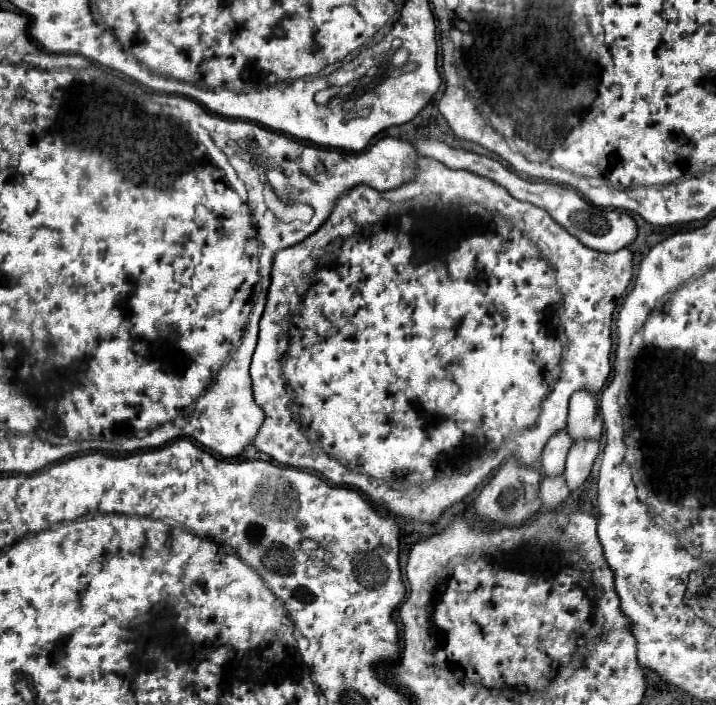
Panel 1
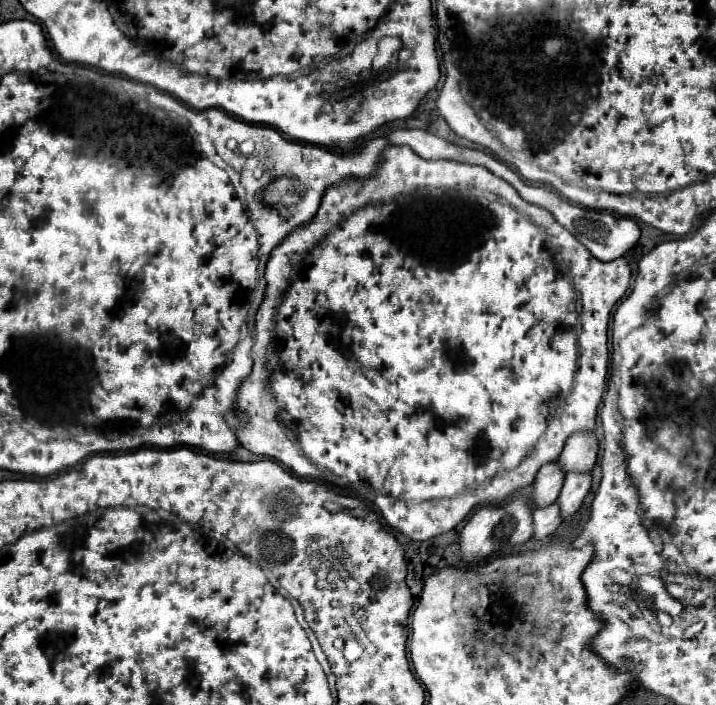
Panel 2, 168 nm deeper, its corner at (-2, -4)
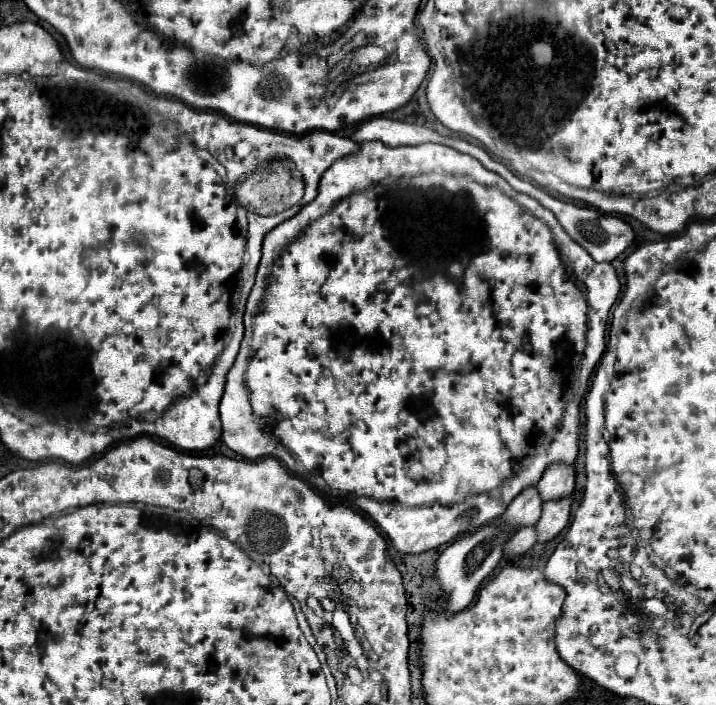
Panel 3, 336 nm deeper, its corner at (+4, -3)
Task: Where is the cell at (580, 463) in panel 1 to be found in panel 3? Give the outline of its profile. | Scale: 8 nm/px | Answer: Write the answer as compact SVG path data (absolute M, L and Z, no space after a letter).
M570 497L558 499L558 501L548 501L542 505L542 517L536 523L538 543L546 543L546 541L554 539L568 525L570 505L572 505Z

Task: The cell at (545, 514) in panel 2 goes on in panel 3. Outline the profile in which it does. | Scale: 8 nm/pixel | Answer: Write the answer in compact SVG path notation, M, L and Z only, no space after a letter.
M524 527L518 529L516 535L512 535L504 547L504 555L512 557L512 555L522 555L526 553L532 545L536 543L536 529L534 527Z

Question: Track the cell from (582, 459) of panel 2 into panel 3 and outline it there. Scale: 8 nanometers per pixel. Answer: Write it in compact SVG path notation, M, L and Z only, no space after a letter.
M550 465L542 479L538 481L536 489L542 501L554 501L570 497L574 491L574 467L568 465Z

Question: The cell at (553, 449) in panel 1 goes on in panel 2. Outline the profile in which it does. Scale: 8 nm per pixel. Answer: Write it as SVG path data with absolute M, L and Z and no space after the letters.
M548 462L542 466L534 480L534 492L532 500L536 506L548 506L550 502L556 502L560 490L562 490L564 474L558 470L558 462Z

